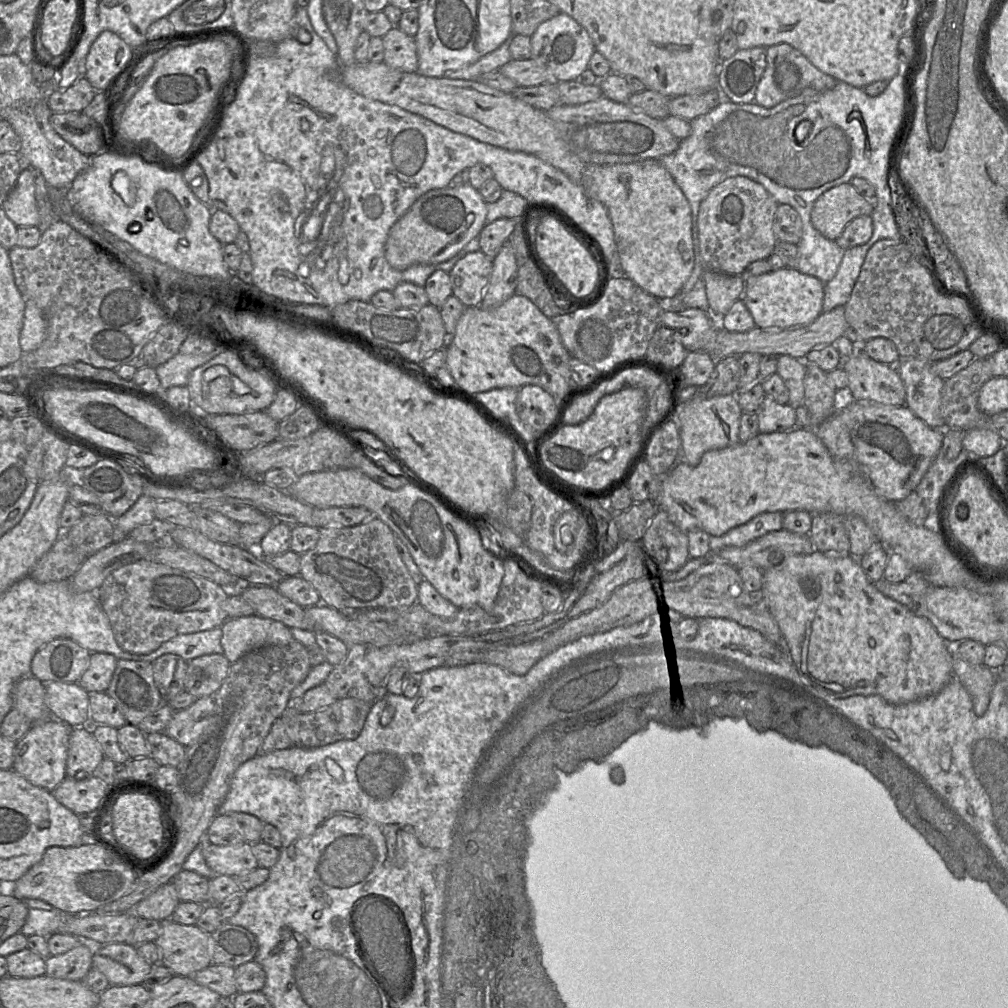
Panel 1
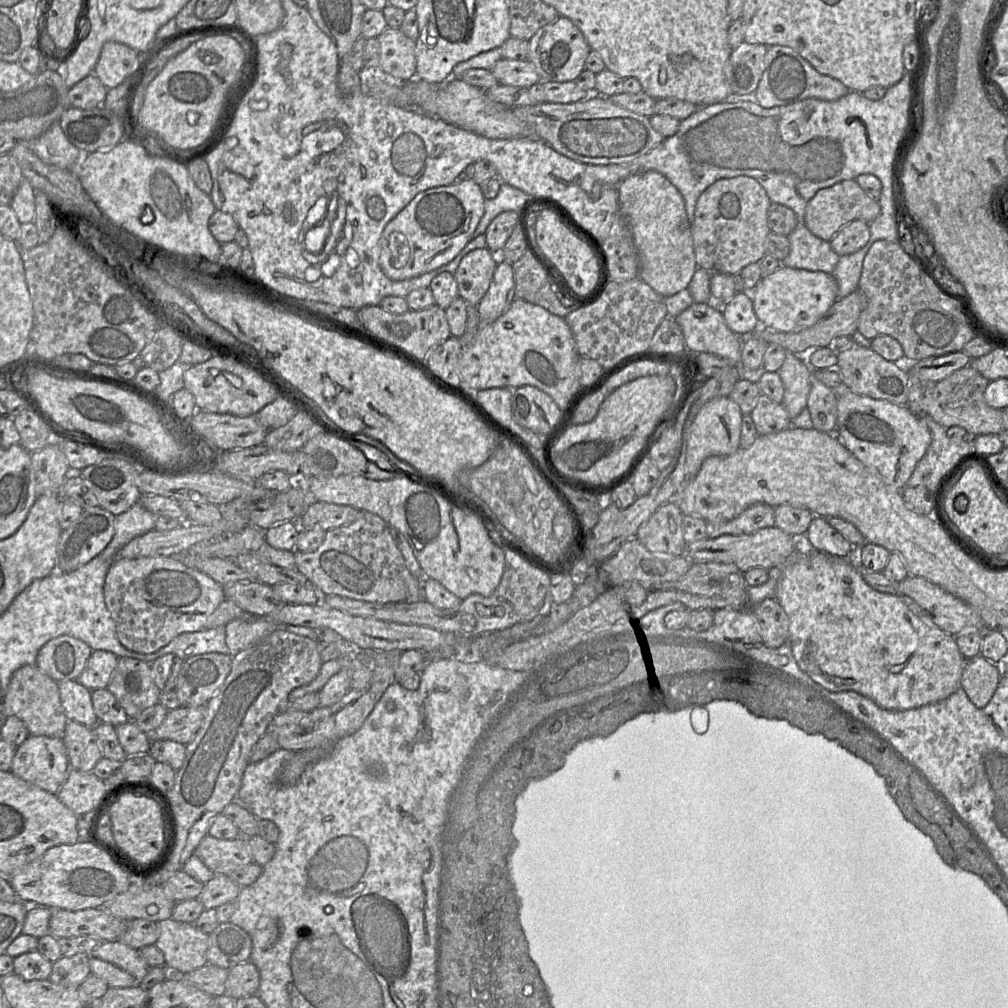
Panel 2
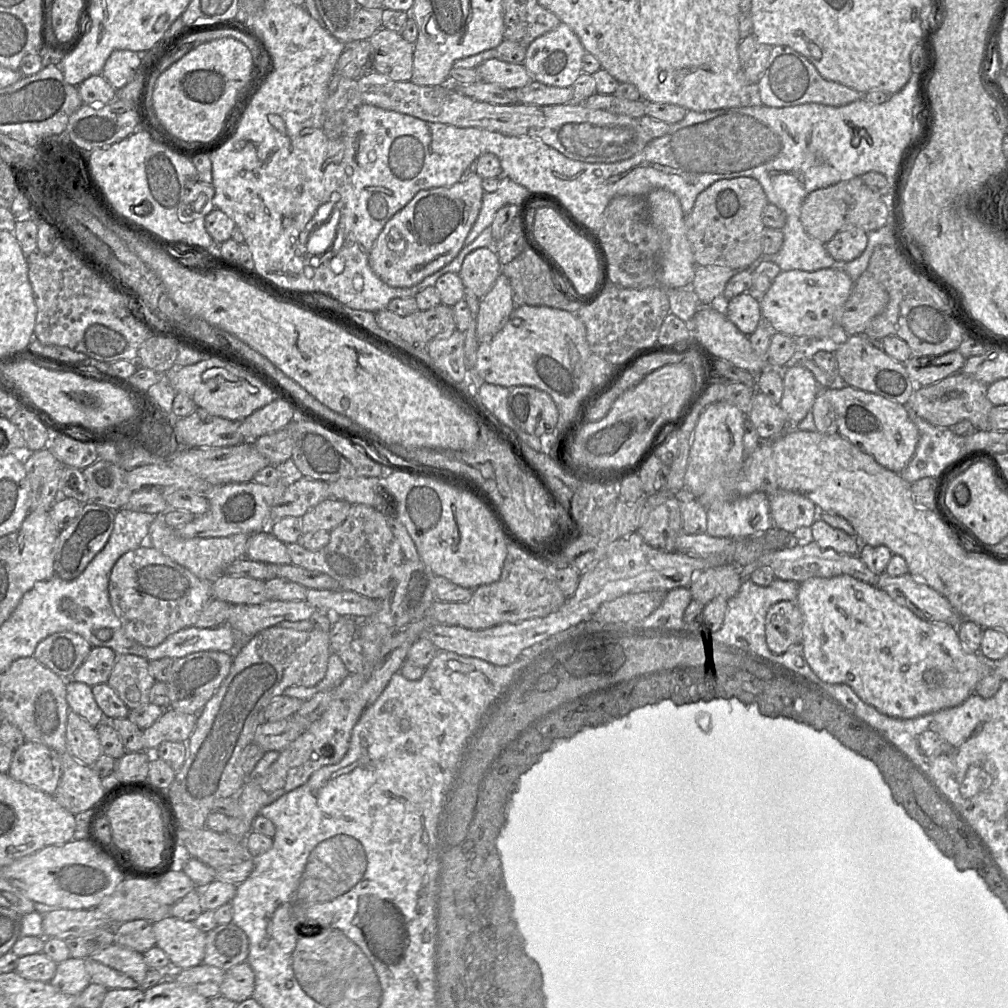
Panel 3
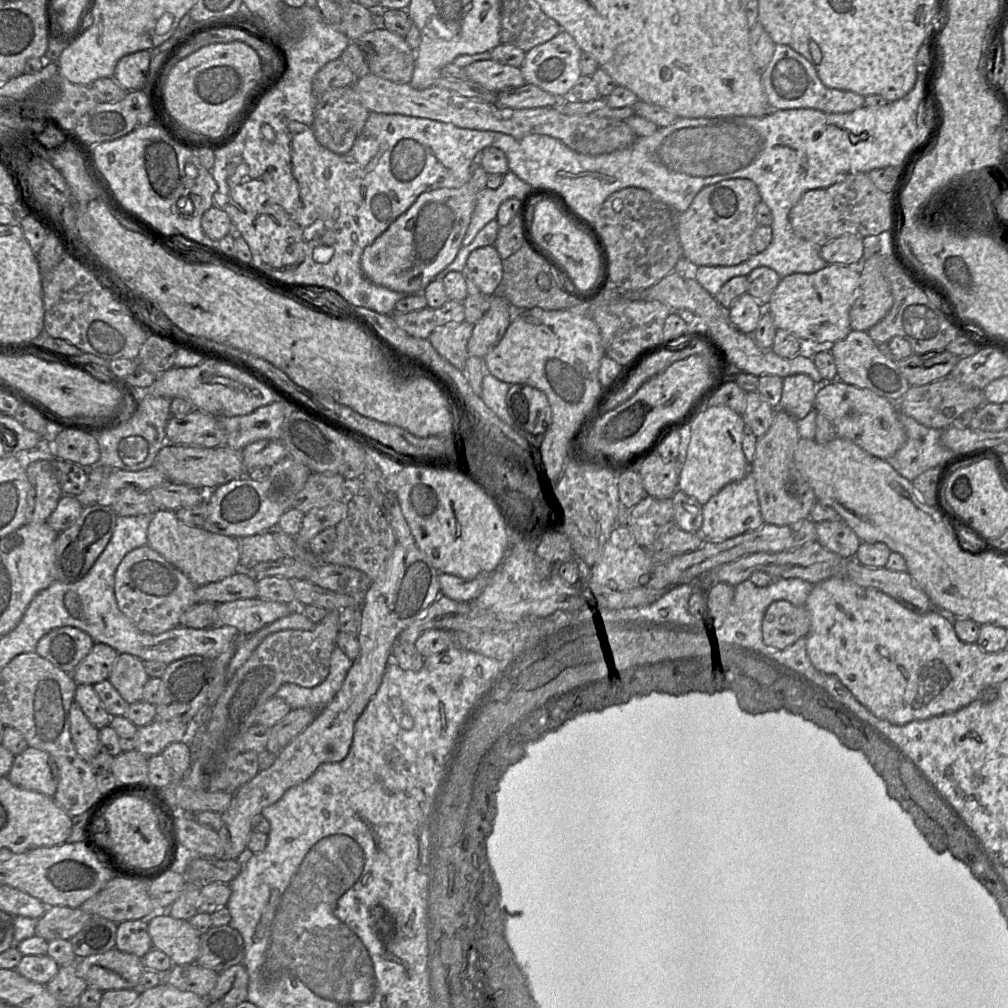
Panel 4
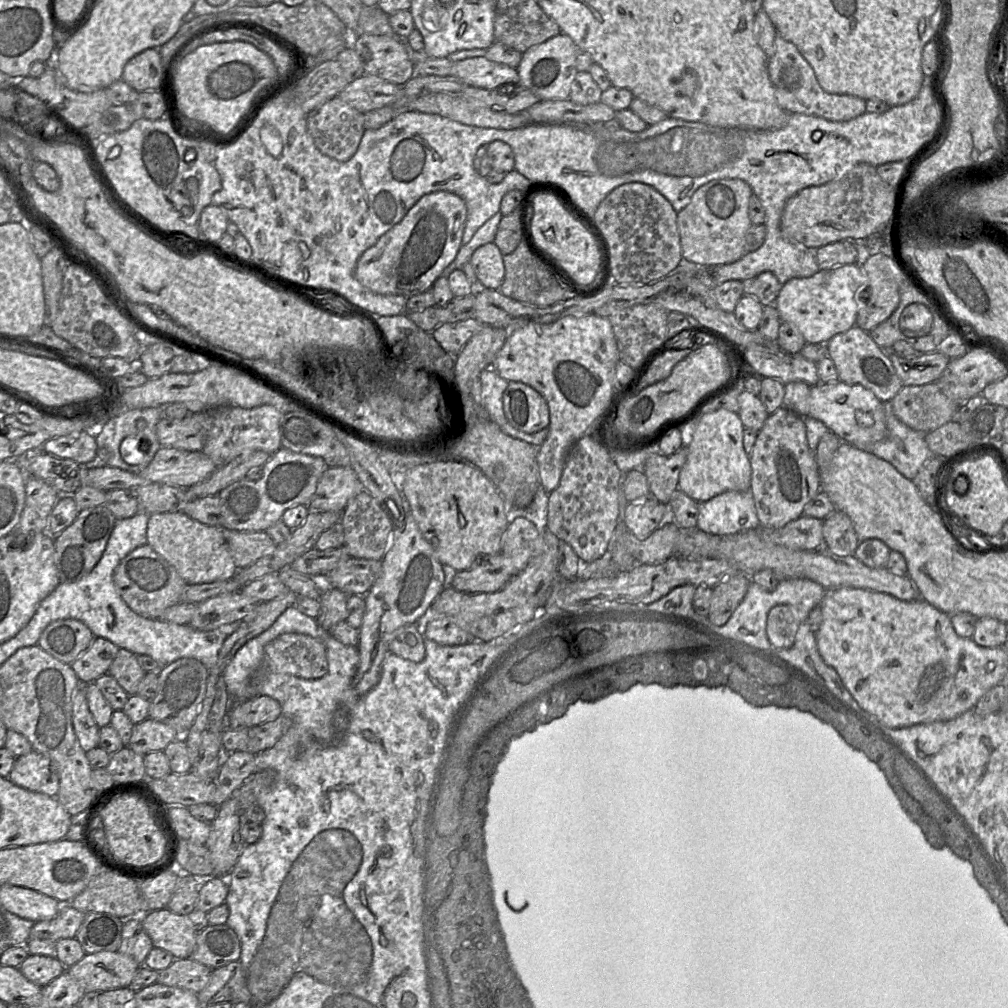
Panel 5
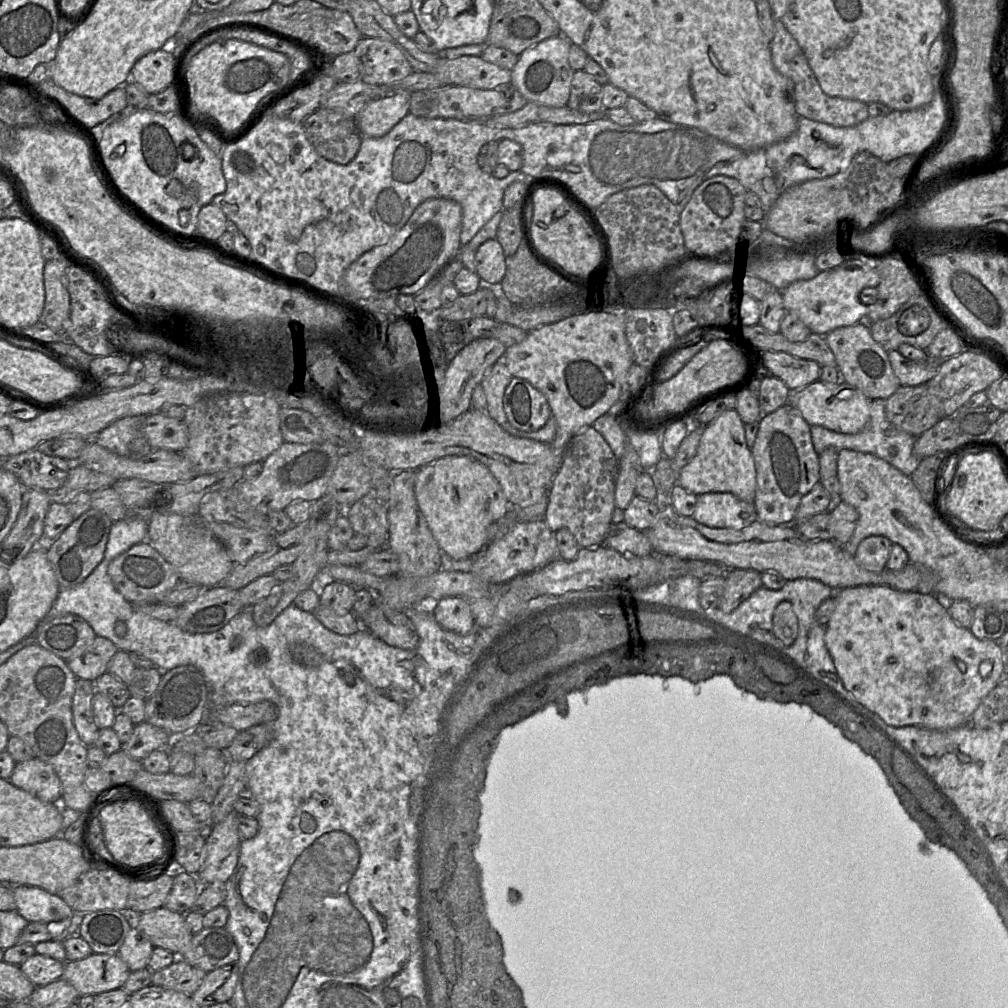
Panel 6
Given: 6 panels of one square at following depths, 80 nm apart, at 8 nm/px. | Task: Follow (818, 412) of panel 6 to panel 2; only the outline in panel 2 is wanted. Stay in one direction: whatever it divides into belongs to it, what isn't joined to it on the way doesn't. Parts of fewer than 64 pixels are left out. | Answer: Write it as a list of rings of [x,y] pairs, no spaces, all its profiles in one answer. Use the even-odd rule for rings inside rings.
[[[848,389],[838,393],[837,410],[834,434],[841,443],[867,467],[875,468],[886,484],[902,490],[931,444],[927,425],[909,410],[907,404],[896,405]]]

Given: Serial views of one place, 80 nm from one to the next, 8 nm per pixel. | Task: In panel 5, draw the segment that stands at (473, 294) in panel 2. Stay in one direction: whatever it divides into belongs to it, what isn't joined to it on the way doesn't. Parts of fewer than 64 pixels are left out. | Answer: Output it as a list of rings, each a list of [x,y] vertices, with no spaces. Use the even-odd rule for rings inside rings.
[[[494,242],[478,247],[470,257],[476,277],[486,289],[499,289],[503,283],[505,268],[503,255]]]

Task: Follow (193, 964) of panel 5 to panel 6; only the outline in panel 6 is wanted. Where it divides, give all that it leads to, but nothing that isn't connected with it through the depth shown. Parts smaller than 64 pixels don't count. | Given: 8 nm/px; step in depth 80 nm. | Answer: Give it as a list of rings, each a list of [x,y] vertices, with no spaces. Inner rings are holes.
[[[182,958],[171,965],[153,972],[152,985],[192,995],[203,982],[206,972]]]

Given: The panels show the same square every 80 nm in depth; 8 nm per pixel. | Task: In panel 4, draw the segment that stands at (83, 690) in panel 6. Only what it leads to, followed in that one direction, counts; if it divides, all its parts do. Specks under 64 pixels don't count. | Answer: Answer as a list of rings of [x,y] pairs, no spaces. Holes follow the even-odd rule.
[[[74,701],[69,712],[70,733],[78,755],[85,761],[100,752],[99,729],[93,726]]]

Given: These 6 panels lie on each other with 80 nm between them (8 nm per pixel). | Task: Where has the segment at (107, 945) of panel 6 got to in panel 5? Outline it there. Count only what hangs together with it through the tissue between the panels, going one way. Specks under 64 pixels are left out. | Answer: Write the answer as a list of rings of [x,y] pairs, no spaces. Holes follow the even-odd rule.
[[[90,912],[76,933],[76,939],[86,954],[118,951],[122,940],[123,922],[108,914]]]

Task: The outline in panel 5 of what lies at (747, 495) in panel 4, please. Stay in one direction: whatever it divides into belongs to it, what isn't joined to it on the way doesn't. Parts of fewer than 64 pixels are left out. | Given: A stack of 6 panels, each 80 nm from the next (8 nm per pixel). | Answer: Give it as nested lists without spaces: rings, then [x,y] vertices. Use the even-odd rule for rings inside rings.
[[[751,487],[745,492],[724,492],[698,507],[697,527],[708,534],[729,535],[760,527]]]

